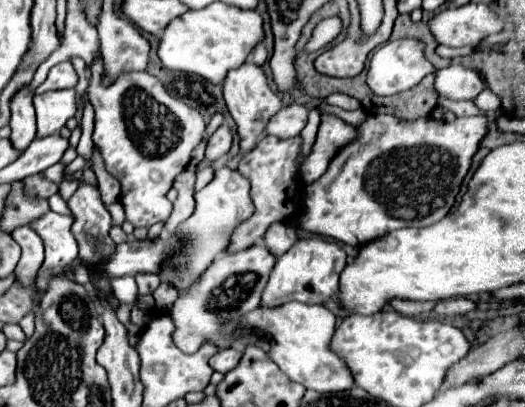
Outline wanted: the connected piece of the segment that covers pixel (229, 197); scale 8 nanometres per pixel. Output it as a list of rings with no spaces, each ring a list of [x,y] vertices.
[[[228,166],[214,168],[214,178],[208,182],[202,190],[196,192],[196,210],[194,214],[178,226],[182,234],[188,236],[190,244],[182,248],[176,256],[164,262],[162,266],[162,280],[172,282],[180,292],[186,290],[218,256],[224,254],[232,230],[246,220],[254,212],[252,200],[250,200],[250,182],[240,176],[236,170],[230,170]]]

